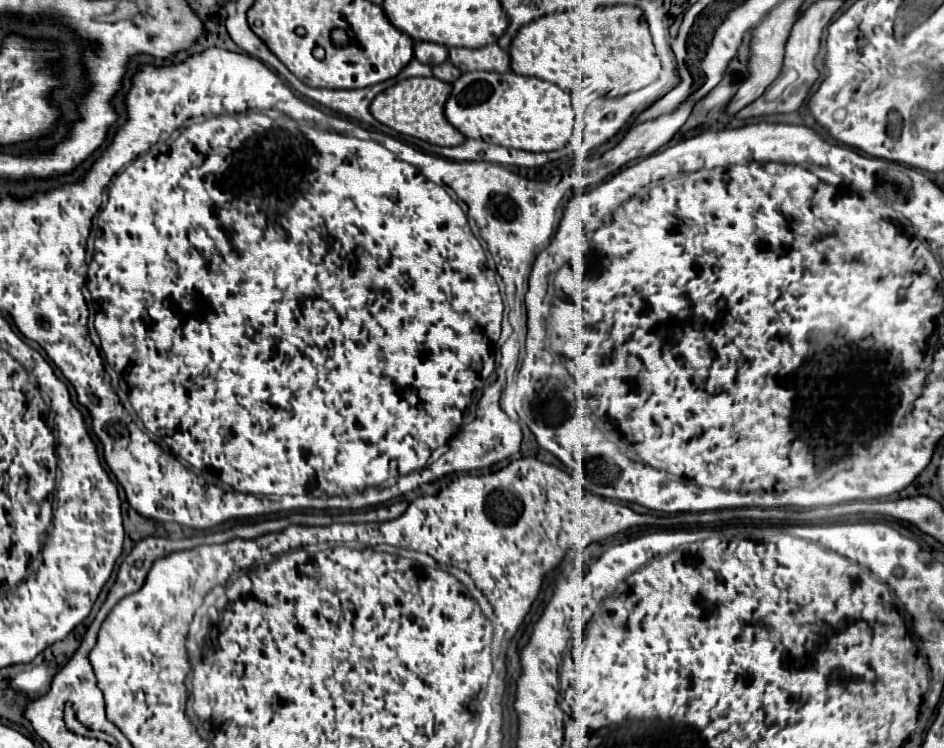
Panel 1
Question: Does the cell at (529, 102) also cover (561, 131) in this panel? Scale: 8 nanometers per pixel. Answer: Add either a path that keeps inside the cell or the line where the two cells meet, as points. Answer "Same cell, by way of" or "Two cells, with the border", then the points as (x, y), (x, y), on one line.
Same cell, by way of (537, 126)

